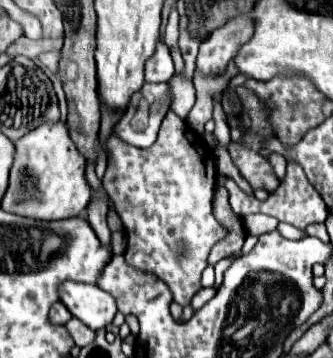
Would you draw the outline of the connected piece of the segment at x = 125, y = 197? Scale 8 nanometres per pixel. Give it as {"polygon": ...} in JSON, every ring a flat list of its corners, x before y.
{"polygon":[[168,111,158,133,158,141,150,149,138,149,128,143,122,143,118,137,110,135,110,165,102,179,104,189,114,201,116,213,122,219,122,227,126,233,126,263,144,273,154,273,162,279,178,305,188,305,190,299,202,289,200,275,206,269,206,259,210,249,228,235,228,229,216,221,212,213,212,199,216,189,216,163,208,145,200,135,196,135,184,119,180,119,174,111]]}

